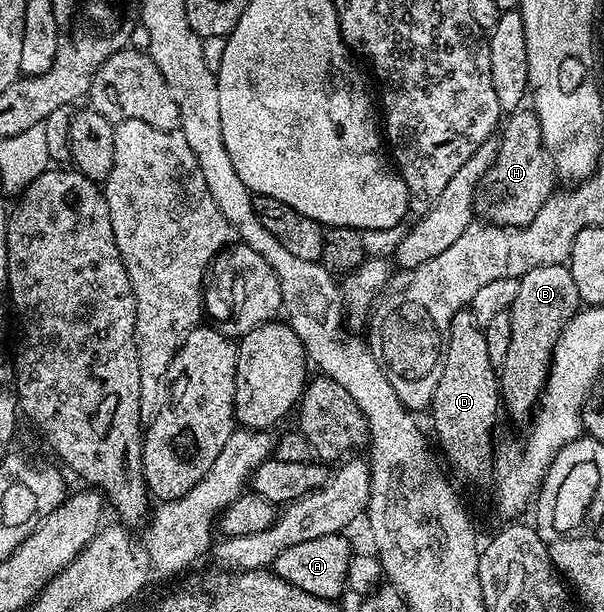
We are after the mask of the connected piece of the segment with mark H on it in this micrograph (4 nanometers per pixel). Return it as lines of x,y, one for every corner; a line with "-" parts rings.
517,109
503,120
498,135
500,148
482,184
482,203
484,199
487,222
498,227
526,226
538,217
538,209
542,209
544,202
554,193
554,168
544,149
540,122
535,110
524,110

